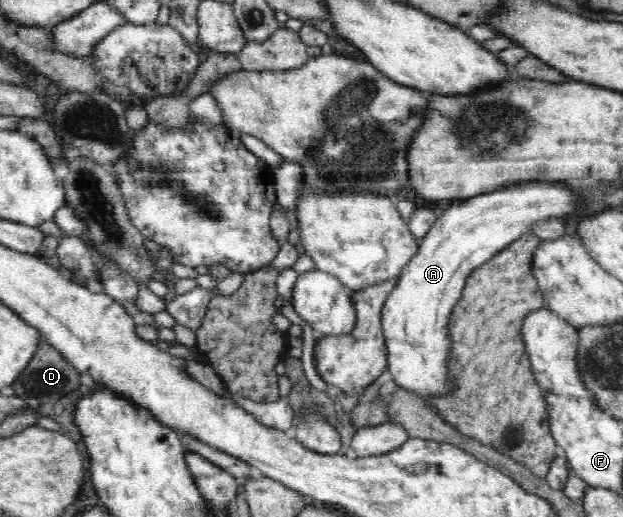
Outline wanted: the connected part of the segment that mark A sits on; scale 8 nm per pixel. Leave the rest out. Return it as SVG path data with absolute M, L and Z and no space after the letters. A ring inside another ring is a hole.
M529 182L513 188L480 194L468 199L465 204L449 206L437 217L431 230L419 240L417 254L401 269L395 288L388 294L382 309L382 329L388 351L388 368L391 379L399 388L405 388L427 400L451 390L448 357L451 352L449 337L449 318L457 303L460 302L467 278L475 268L485 264L494 254L516 241L537 221L565 219L583 201L579 192L573 193L566 184L549 184L549 182Z

